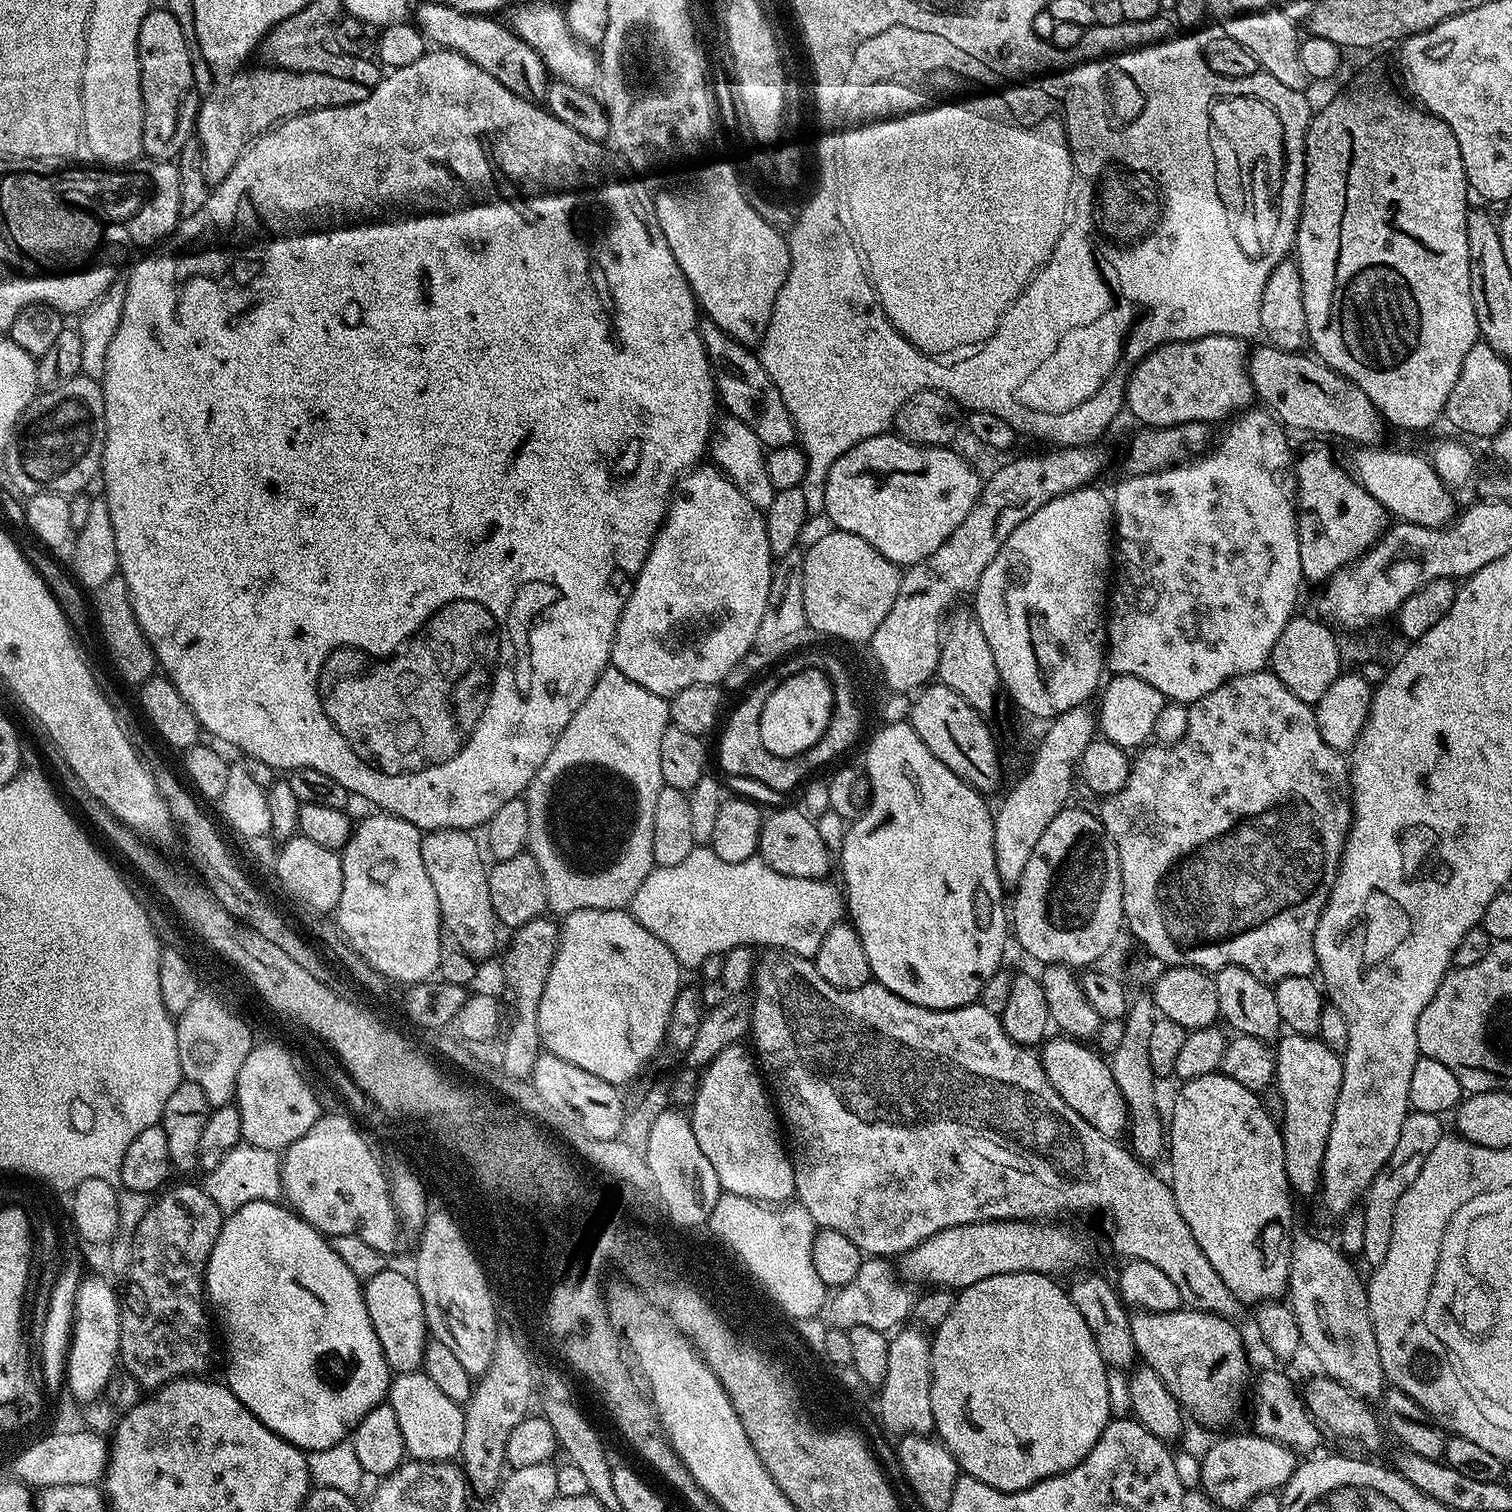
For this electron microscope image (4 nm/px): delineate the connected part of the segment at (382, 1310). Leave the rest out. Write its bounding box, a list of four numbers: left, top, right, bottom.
[363,1266,430,1373]

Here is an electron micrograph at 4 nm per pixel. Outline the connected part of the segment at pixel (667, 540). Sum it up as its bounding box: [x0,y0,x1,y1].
[611,466,774,698]

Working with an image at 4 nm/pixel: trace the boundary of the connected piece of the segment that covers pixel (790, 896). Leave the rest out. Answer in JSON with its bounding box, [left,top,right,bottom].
[630,846,846,970]

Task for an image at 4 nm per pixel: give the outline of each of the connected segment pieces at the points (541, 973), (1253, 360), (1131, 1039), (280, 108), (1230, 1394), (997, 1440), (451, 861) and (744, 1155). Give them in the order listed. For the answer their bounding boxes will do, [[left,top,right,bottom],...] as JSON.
[[500,916,559,1079],[1248,346,1386,446],[1110,994,1166,1162],[194,67,370,186],[1130,1306,1250,1428],[930,1272,1113,1492],[420,828,498,962],[690,1043,796,1206]]

